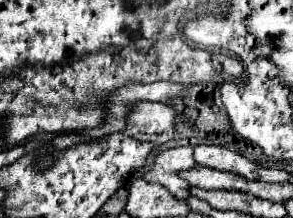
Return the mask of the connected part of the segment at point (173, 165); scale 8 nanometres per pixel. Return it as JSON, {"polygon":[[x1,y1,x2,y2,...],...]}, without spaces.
{"polygon":[[174,147,164,149,154,157,154,165,150,165,142,177,150,183,158,183,166,187,176,199,186,199,190,195,190,185,178,177,178,171,194,167,192,147]]}

